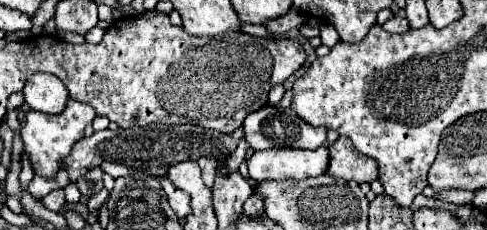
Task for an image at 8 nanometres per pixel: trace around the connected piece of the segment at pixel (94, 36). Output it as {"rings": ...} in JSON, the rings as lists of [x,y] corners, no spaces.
{"rings":[[[99,21],[94,28],[84,35],[86,42],[91,44],[99,43],[106,33],[108,27],[109,25],[107,22]]]}

